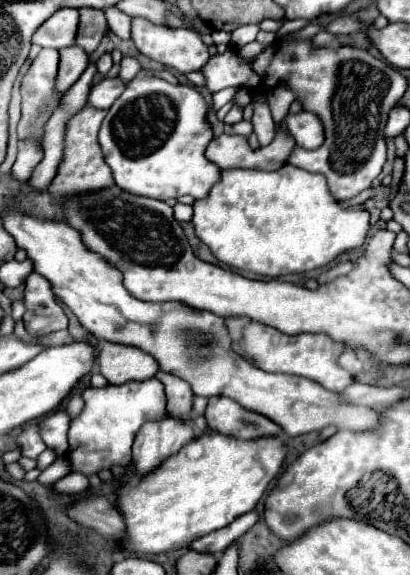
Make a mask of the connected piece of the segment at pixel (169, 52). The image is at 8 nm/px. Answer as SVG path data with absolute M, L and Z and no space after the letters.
M135 17L133 23L131 23L131 39L143 55L147 55L149 59L155 59L155 61L163 63L165 67L171 67L171 69L175 69L177 73L183 73L183 75L187 75L191 71L199 71L209 59L207 45L203 43L201 35L193 29L185 29L185 27L171 29L171 27L153 25L147 19Z

